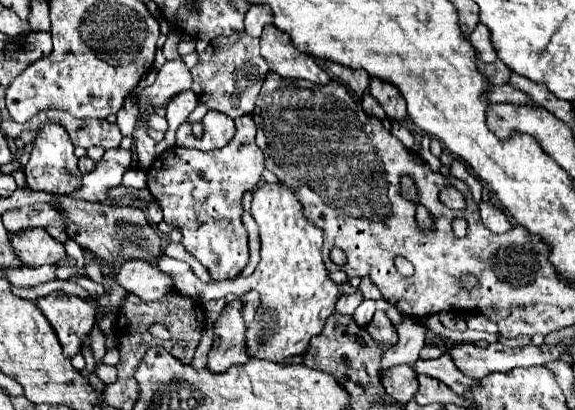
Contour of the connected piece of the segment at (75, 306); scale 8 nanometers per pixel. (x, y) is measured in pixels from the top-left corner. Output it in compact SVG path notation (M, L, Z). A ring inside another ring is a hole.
M52 292L44 298L38 298L36 306L54 328L64 354L68 358L76 356L80 352L82 338L96 324L94 308L84 298L64 292Z

